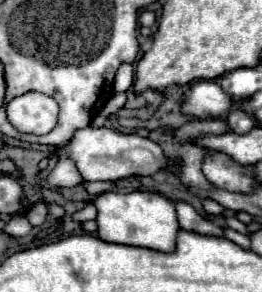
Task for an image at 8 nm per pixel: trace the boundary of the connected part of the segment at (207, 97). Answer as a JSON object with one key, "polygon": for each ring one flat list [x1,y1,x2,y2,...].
{"polygon":[[202,80,192,84,186,92,186,102,182,104,182,112,206,118,206,116,226,116,230,108,230,96,222,92,216,82]]}

